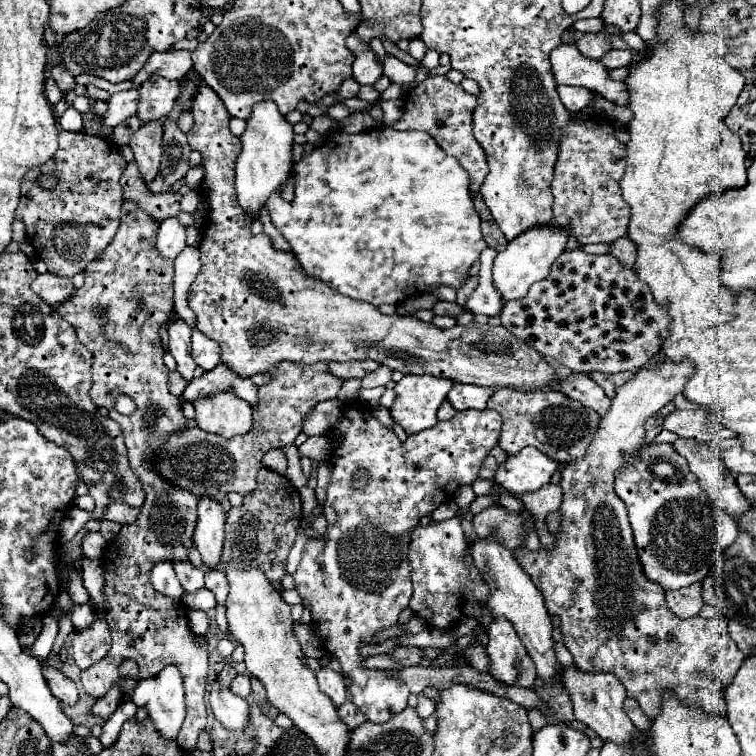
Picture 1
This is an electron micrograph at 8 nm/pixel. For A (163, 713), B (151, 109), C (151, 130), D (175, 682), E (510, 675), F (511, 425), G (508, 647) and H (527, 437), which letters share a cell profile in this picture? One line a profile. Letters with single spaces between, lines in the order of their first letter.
A D
B
C
E G
F H

